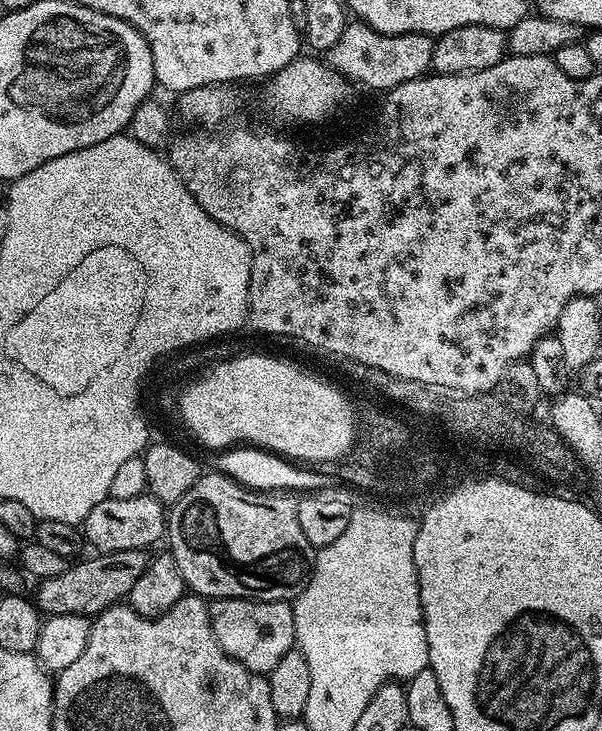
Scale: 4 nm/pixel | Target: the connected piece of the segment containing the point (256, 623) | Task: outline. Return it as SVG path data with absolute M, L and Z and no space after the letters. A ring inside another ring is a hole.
M230 598L229 600L216 600L210 608L212 614L212 629L218 638L218 646L230 658L242 662L251 672L267 674L282 662L282 658L288 652L293 651L296 644L296 627L294 626L294 614L292 604L286 600L239 600Z

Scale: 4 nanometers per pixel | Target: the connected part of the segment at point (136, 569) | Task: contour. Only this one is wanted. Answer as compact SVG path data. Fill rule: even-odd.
M122 550L121 552L105 552L92 554L89 560L77 559L69 563L68 569L49 580L39 581L34 603L41 613L48 616L58 614L78 614L95 618L100 612L119 604L128 595L128 591L142 578L142 570L146 570L150 556L144 550Z

